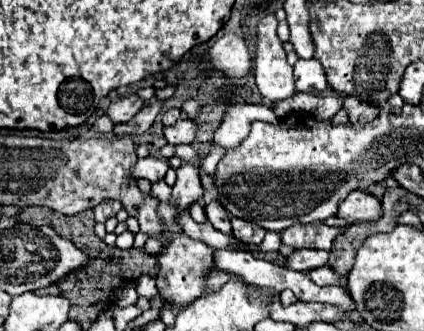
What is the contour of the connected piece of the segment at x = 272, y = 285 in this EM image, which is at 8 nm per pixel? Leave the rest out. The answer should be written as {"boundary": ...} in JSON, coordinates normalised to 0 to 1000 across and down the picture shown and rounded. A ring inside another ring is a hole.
{"boundary":[[[519,752],[519,758],[505,758],[505,795],[514,813],[524,819],[538,819],[538,825],[552,825],[561,837],[571,837],[580,855],[590,861],[604,861],[604,867],[632,867],[651,885],[665,885],[670,873],[684,873],[708,909],[745,909],[745,915],[778,915],[778,921],[792,921],[802,927],[807,940],[835,940],[835,909],[830,897],[816,885],[811,867],[802,861],[774,861],[774,867],[750,867],[745,855],[736,855],[726,843],[722,825],[708,825],[708,819],[693,819],[693,813],[679,813],[679,807],[660,807],[660,801],[646,801],[637,789],[623,789],[623,782],[604,782],[594,764],[580,764],[580,758],[538,758],[538,752]]]}

